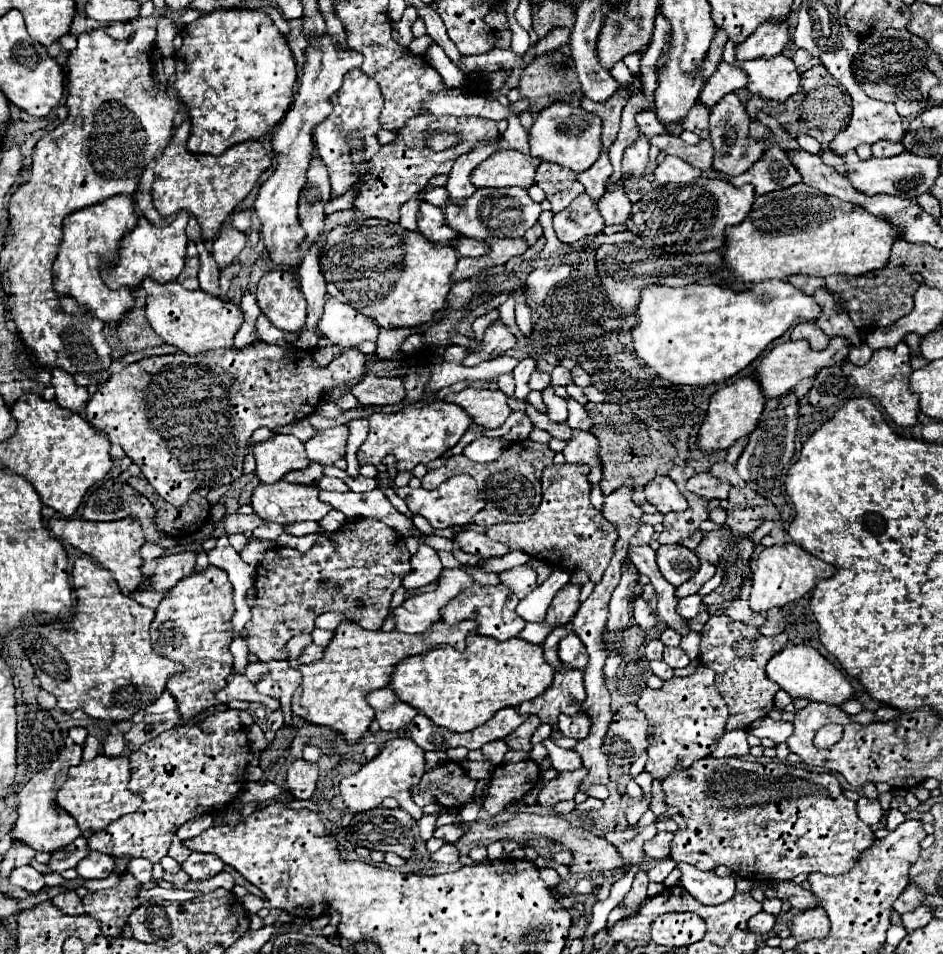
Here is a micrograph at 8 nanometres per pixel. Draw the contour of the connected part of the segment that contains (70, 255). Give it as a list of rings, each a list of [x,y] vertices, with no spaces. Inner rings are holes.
[[[124,194],[112,196],[100,204],[86,206],[84,210],[76,210],[64,218],[64,238],[54,262],[54,288],[62,294],[76,298],[106,324],[122,320],[128,310],[128,304],[132,302],[132,290],[110,290],[100,276],[100,264],[108,264],[110,268],[110,264],[116,262],[118,244],[126,236],[126,232],[136,226],[136,222],[138,216],[134,200],[132,196]]]

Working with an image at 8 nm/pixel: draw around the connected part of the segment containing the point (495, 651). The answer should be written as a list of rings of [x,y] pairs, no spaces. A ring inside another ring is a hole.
[[[470,634],[466,640],[466,650],[456,652],[454,648],[440,646],[430,652],[410,656],[402,660],[394,674],[392,674],[392,690],[400,700],[414,706],[420,714],[428,716],[436,726],[448,728],[452,732],[470,732],[490,720],[500,708],[516,708],[526,700],[532,700],[540,696],[554,680],[554,668],[544,660],[542,646],[530,644],[522,638],[510,638],[510,640],[496,640],[490,636]]]

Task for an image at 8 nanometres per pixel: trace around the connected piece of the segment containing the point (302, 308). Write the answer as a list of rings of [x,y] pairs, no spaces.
[[[268,272],[266,276],[262,276],[262,280],[258,282],[258,290],[256,290],[256,300],[258,306],[262,310],[262,314],[280,330],[284,332],[300,332],[304,328],[306,322],[306,300],[300,292],[300,280],[292,280],[292,276],[288,276],[288,272]]]

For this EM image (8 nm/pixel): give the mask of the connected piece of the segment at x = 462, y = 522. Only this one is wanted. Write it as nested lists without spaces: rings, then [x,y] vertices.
[[[380,470],[378,472],[378,482],[382,486],[390,486],[394,488],[394,492],[406,502],[406,506],[410,508],[412,514],[420,514],[424,516],[432,528],[452,528],[452,526],[468,526],[472,524],[474,520],[474,514],[480,512],[484,508],[484,500],[478,492],[478,486],[476,486],[476,480],[468,474],[458,474],[458,476],[452,476],[448,478],[446,482],[442,482],[438,488],[434,490],[424,490],[424,488],[410,488],[410,486],[394,486],[394,482],[390,480],[388,472],[386,470]]]

